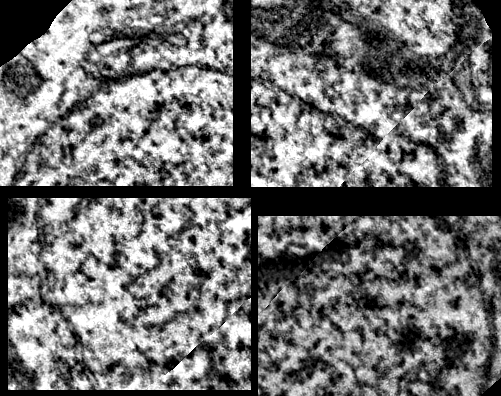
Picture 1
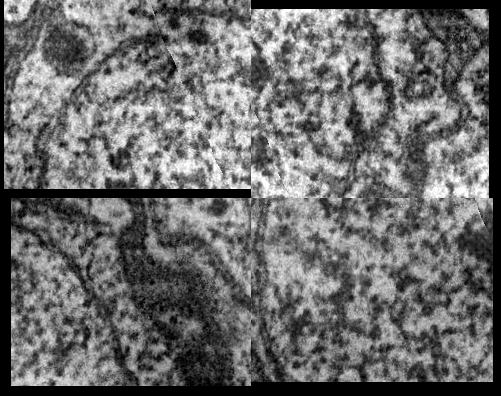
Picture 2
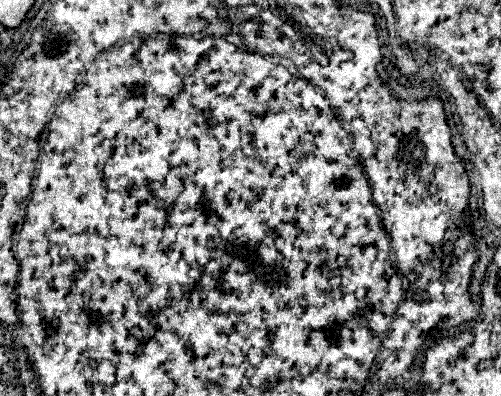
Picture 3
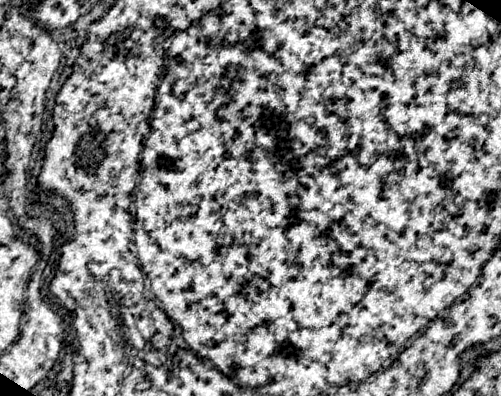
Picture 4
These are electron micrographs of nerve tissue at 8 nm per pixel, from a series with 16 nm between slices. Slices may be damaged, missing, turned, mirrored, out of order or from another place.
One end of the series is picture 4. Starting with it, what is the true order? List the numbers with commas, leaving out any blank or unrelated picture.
4, 3, 1, 2

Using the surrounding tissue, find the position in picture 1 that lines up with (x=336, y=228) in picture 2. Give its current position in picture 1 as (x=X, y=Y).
(x=148, y=331)

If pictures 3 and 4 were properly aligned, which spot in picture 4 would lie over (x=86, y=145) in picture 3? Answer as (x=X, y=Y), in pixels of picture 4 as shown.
(x=361, y=331)

